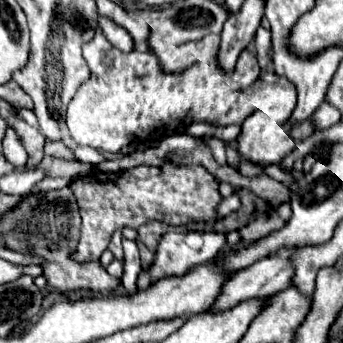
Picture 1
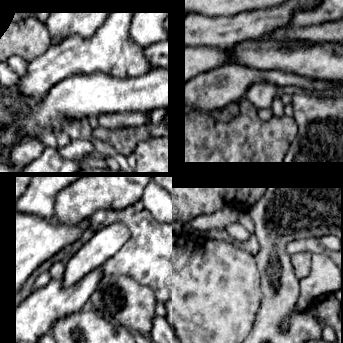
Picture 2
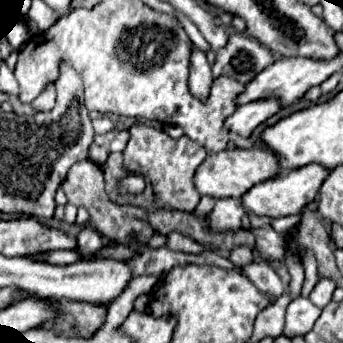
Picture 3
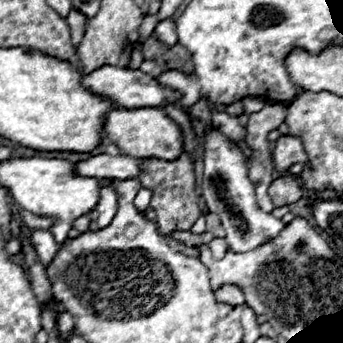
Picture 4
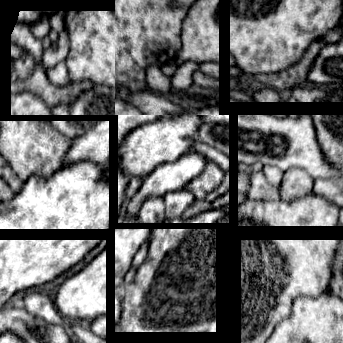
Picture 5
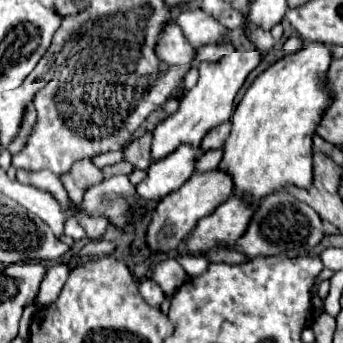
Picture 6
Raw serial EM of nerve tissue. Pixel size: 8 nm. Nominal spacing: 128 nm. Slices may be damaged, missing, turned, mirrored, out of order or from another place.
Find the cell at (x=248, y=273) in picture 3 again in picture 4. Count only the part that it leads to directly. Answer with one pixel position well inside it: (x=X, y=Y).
(x=173, y=0)

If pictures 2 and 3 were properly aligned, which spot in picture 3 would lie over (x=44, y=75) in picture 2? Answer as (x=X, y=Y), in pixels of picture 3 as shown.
(x=287, y=292)

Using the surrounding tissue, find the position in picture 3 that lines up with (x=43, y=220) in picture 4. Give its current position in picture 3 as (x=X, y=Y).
(x=244, y=61)

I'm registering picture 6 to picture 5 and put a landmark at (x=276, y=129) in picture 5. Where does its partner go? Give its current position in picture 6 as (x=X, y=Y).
(x=101, y=217)

